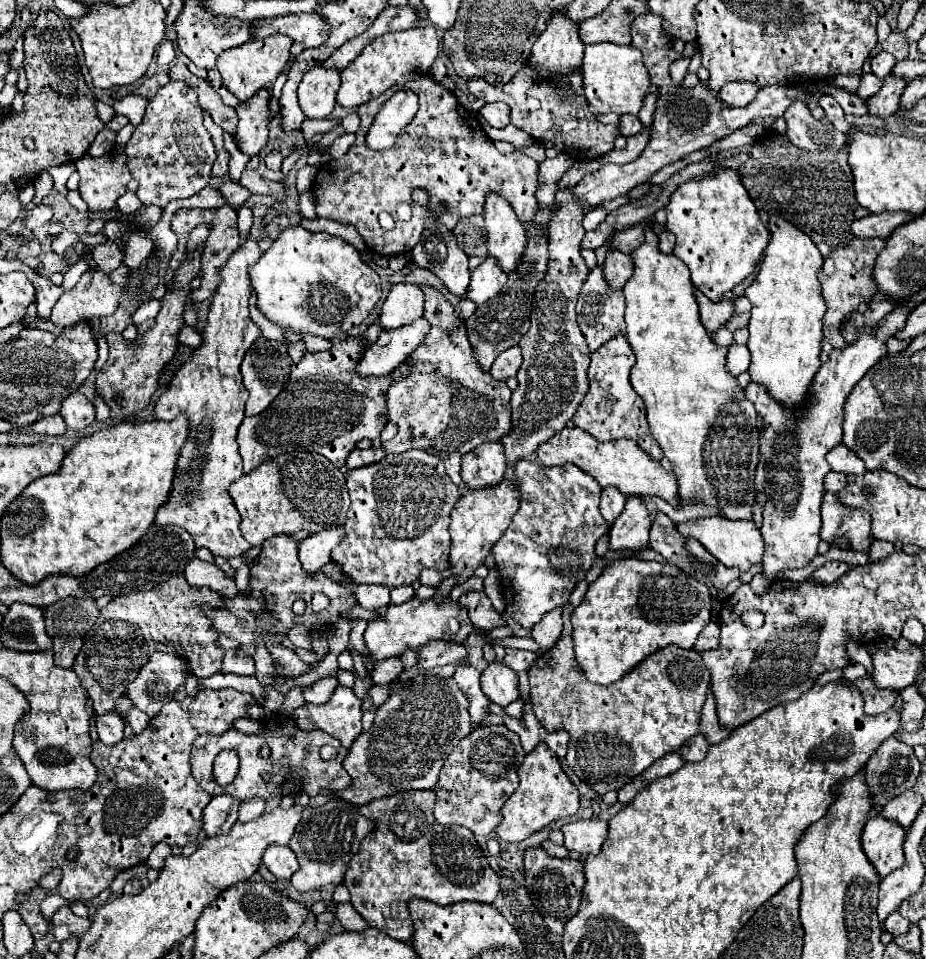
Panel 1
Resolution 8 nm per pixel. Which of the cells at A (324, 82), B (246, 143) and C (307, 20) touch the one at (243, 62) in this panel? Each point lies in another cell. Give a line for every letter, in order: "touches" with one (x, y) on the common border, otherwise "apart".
A: apart
B: touches (255, 93)
C: touches (275, 34)

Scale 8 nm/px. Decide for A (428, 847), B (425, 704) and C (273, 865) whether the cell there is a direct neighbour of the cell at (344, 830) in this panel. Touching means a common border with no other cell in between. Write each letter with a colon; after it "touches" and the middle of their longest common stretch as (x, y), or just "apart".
A: touches (362, 840)
B: touches (332, 799)
C: touches (297, 861)

